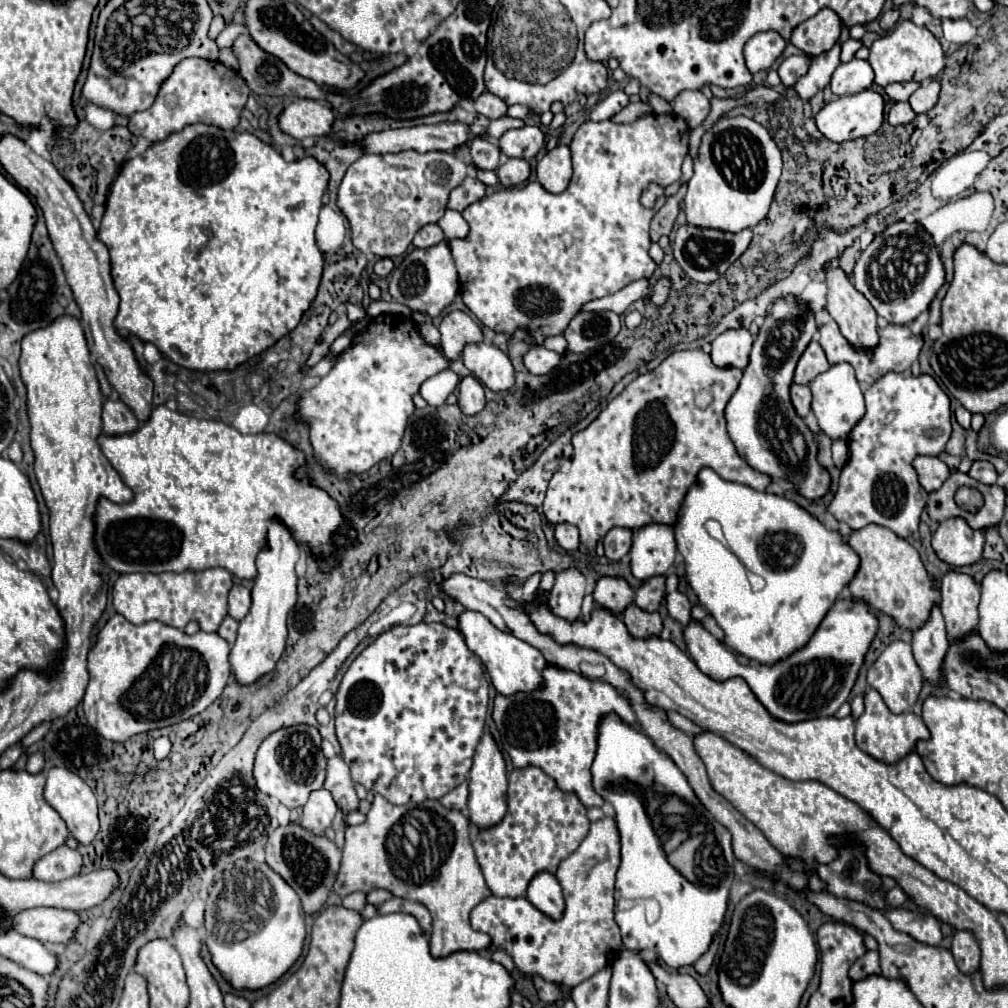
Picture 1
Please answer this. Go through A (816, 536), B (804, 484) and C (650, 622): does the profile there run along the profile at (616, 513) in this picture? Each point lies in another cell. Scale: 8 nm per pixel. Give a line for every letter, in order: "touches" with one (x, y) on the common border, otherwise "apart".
A: touches (719, 477)
B: touches (731, 438)
C: apart

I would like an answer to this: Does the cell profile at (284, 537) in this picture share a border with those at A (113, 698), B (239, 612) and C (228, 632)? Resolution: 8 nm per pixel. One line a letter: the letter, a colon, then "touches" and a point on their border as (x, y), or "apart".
A: touches (229, 660)
B: touches (249, 606)
C: touches (236, 634)

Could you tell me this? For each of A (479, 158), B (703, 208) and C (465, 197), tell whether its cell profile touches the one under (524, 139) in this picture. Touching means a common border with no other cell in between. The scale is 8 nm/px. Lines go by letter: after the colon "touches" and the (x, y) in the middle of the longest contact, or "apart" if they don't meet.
A: touches (498, 146)
B: apart
C: apart

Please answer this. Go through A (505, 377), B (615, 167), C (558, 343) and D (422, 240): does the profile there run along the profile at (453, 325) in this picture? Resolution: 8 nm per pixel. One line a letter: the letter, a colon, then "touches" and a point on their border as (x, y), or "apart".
A: touches (467, 344)
B: touches (477, 321)
C: apart
D: apart

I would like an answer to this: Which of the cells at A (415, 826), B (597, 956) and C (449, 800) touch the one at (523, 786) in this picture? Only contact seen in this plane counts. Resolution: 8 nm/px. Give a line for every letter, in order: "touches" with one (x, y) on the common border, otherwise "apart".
A: touches (479, 867)
B: touches (574, 849)
C: apart

